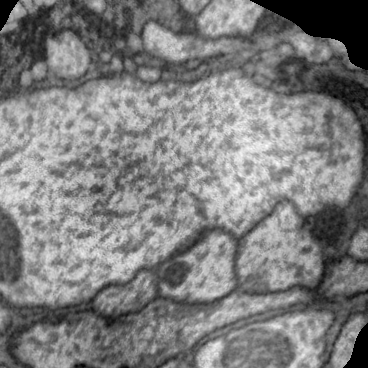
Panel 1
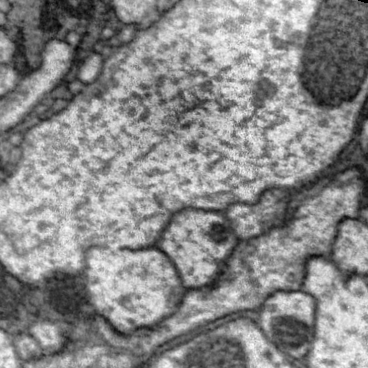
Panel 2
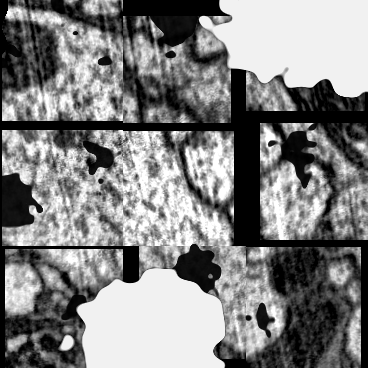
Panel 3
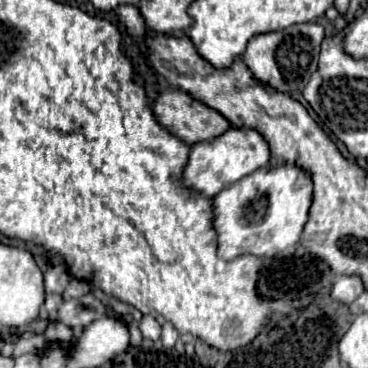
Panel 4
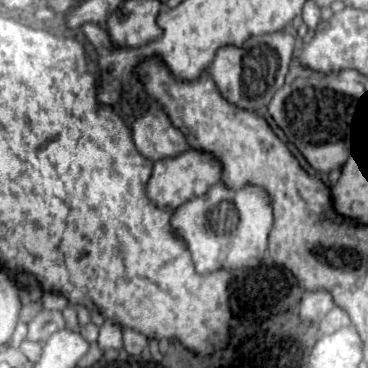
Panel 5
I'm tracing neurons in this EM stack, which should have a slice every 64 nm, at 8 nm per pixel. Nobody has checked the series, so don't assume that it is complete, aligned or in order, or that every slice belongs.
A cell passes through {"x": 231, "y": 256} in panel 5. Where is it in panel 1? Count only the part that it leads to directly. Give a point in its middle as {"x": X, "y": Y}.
{"x": 282, "y": 252}

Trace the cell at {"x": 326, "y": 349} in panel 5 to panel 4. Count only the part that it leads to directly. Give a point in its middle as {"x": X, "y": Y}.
{"x": 366, "y": 348}

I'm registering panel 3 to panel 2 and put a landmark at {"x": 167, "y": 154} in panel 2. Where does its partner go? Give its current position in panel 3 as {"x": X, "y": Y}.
{"x": 144, "y": 210}

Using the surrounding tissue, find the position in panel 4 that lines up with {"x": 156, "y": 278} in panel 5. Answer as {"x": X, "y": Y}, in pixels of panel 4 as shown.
{"x": 180, "y": 268}

